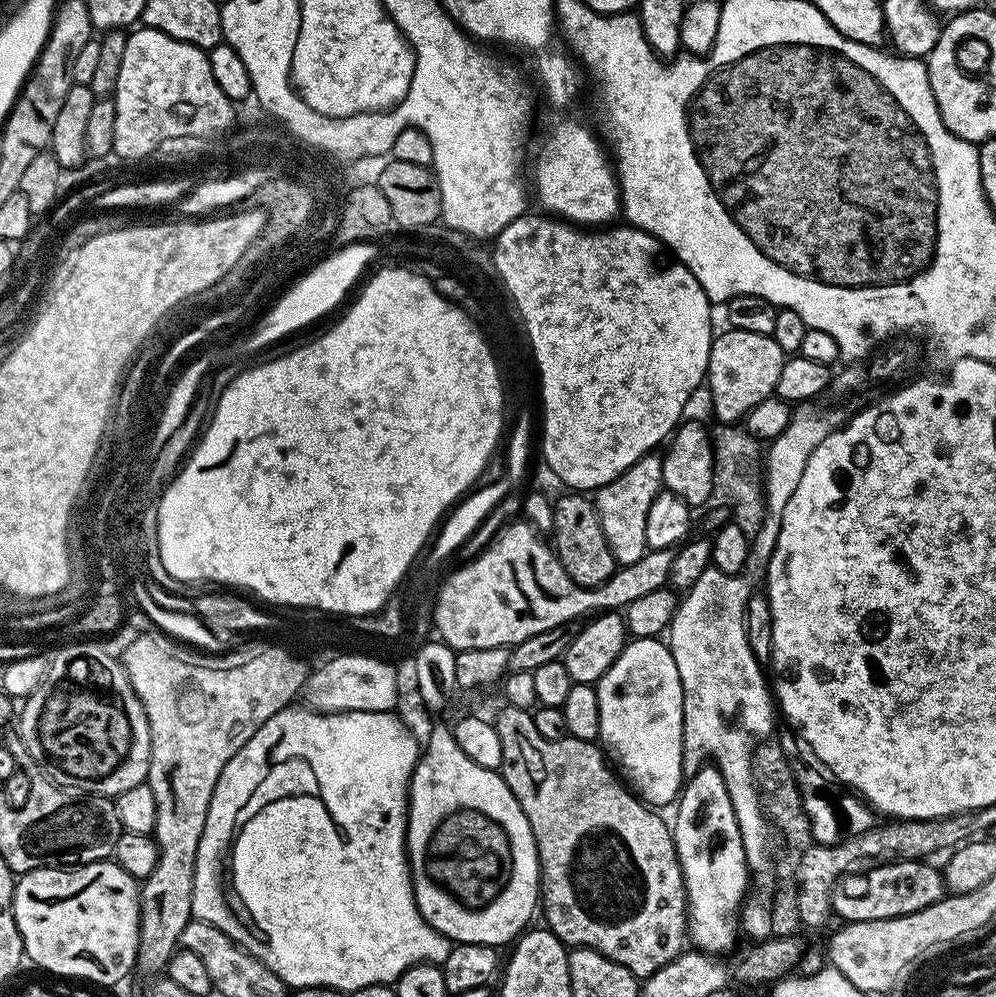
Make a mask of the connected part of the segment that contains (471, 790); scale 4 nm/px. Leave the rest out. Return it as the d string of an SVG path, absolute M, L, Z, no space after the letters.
M442 734L436 735L434 742L423 745L420 760L412 772L412 781L408 787L408 838L406 841L408 850L408 866L412 869L412 889L418 910L424 921L435 932L441 932L449 940L456 944L500 944L511 945L529 927L528 919L537 915L538 901L542 896L542 881L540 879L540 856L536 853L536 839L530 830L530 822L526 814L522 814L522 806L518 806L518 798L510 794L510 786L506 786L504 777L499 771L478 766L478 762L470 762L458 742L447 740Z

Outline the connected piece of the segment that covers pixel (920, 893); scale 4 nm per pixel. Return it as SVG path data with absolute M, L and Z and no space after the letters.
M920 860L882 863L886 862L877 863L877 868L872 868L869 872L853 871L851 874L841 875L832 886L831 911L840 914L847 922L894 919L896 916L914 914L946 896L944 877L937 865L935 868Z

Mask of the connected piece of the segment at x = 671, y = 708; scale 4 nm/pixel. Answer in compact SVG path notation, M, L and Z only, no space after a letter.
M633 639L625 643L620 656L610 670L595 685L600 711L599 739L608 743L611 759L624 767L623 779L638 793L639 799L656 810L664 810L676 800L680 783L686 779L684 771L684 695L682 682L678 678L678 666L674 666L672 650L663 639Z

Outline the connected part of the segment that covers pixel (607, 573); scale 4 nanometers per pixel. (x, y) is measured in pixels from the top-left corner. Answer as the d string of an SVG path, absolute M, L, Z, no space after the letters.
M572 490L568 496L555 497L552 510L552 531L550 533L551 543L556 549L556 557L562 562L566 574L578 586L583 588L597 588L604 584L616 573L618 567L614 554L606 542L606 534L602 530L602 522L596 513L595 503L588 500L587 495Z

